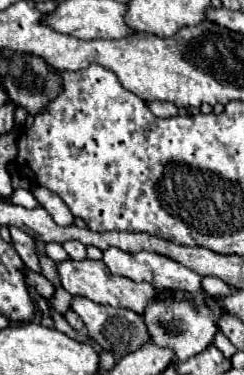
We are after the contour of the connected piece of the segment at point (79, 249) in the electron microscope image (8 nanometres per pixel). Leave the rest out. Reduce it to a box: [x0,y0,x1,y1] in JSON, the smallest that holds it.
[63,241,87,259]

